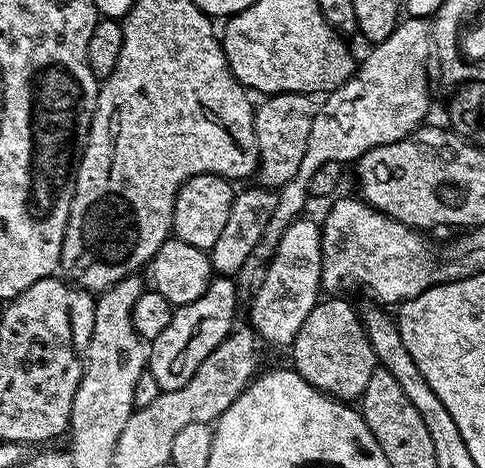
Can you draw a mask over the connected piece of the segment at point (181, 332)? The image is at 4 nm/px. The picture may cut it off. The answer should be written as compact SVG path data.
M213 278L202 298L194 298L194 302L179 305L173 311L170 326L153 339L148 348L146 371L154 374L154 382L158 382L161 392L186 386L186 382L194 378L194 370L206 362L206 354L210 354L228 337L237 323L236 296L238 284L235 279Z

